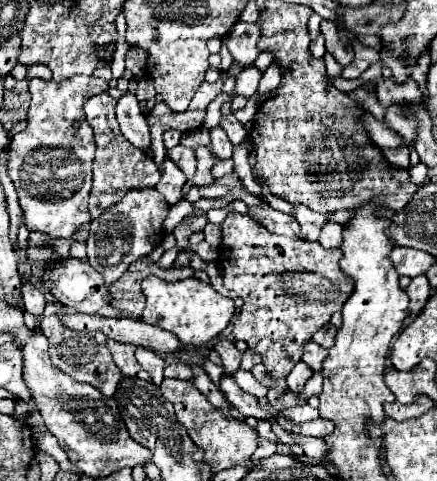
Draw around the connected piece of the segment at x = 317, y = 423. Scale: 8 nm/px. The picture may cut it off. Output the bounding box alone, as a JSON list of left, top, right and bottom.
[292,419,334,437]

